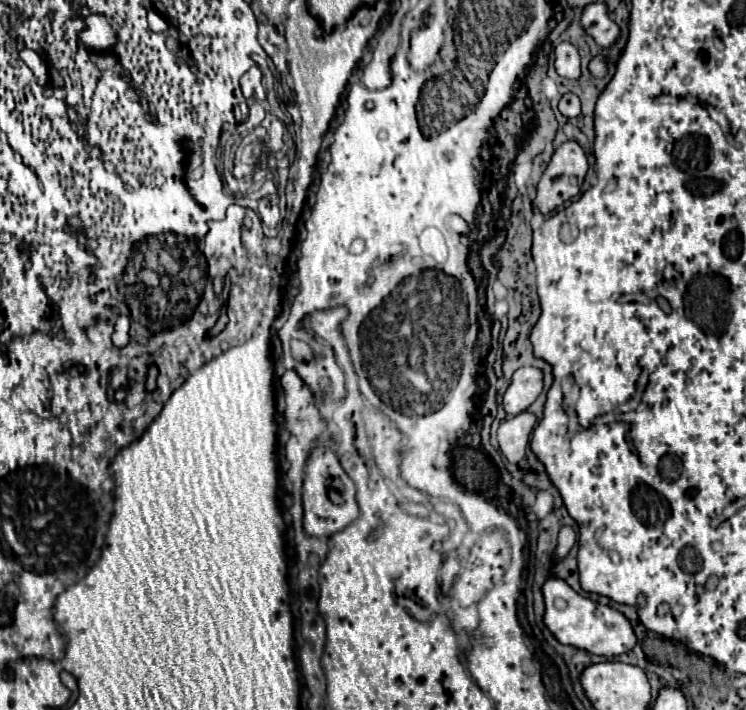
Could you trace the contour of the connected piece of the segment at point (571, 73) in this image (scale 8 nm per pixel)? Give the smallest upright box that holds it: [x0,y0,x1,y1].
[556,42,580,80]

